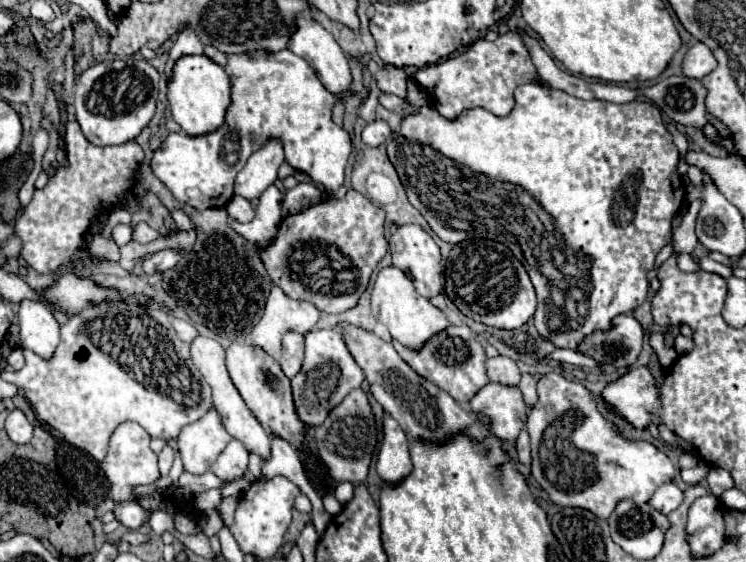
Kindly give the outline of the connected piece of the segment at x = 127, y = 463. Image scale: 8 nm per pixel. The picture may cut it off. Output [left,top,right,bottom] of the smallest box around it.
[103,422,159,502]

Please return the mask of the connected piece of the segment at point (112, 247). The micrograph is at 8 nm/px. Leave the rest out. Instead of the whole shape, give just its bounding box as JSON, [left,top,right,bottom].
[89,234,119,262]

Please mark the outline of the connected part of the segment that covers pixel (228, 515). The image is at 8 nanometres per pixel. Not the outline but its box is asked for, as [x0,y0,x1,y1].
[219,496,237,526]

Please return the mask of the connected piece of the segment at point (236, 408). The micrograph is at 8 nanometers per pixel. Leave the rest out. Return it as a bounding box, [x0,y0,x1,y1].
[191,336,271,460]

